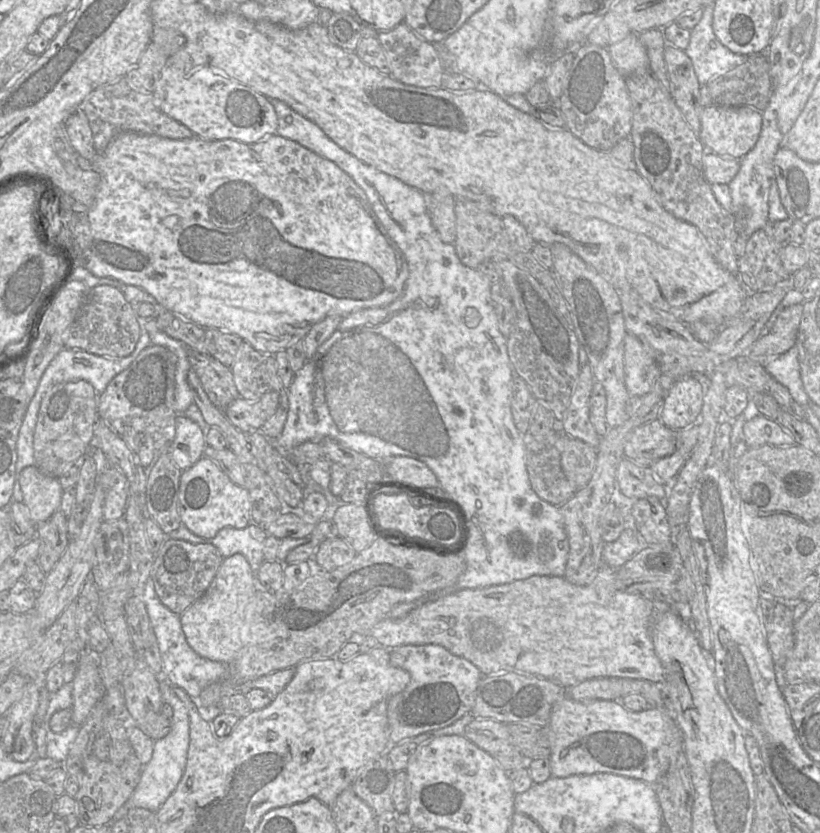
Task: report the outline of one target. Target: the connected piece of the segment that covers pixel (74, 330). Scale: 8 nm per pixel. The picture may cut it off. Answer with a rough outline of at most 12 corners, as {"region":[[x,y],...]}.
{"region":[[106,284],[88,290],[64,348],[126,357],[140,337],[134,306]]}

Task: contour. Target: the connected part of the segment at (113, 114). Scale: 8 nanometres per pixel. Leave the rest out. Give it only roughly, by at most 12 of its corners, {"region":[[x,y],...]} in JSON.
{"region":[[122,78],[80,104],[96,153],[123,133],[188,139],[153,94]]}

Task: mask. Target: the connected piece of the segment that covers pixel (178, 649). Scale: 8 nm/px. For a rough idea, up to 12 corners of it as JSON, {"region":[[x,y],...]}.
{"region":[[153,580],[143,601],[156,635],[162,676],[197,704],[227,677],[229,664],[198,655],[180,615],[159,599]]}

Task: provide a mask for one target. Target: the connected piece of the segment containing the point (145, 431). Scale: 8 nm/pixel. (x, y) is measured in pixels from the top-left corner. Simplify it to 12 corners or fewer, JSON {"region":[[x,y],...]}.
{"region":[[150,345],[98,396],[137,453],[175,425],[177,357]]}

